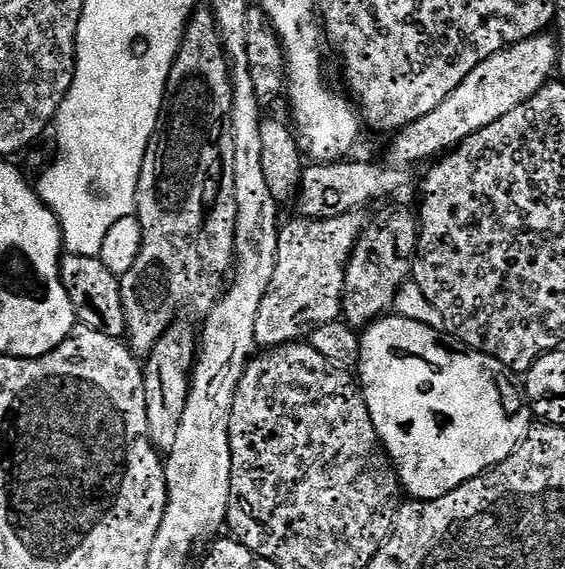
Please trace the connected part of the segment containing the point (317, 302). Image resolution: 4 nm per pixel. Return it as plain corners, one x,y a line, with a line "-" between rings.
350,212
338,218
312,220
301,216
291,222
287,221
280,227
278,234
276,270
269,282
266,296
259,306
255,320
255,340
263,348
278,347
294,339
294,332
298,328
314,326
338,321
342,317
344,274
347,272
347,263
355,249
356,242
363,233
366,224
362,213

